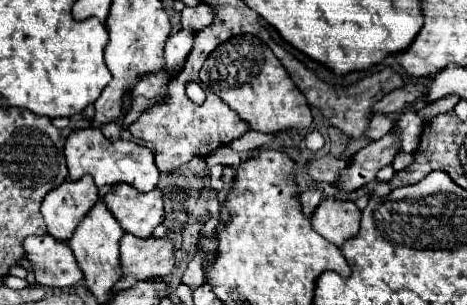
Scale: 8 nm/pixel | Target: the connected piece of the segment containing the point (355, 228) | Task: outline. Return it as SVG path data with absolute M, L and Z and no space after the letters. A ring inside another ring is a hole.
M325 199L315 209L311 225L329 243L341 247L347 239L359 233L359 219L361 219L361 211L355 203Z

